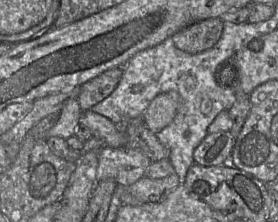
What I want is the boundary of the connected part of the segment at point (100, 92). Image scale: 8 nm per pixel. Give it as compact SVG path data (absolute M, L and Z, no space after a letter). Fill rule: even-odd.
M124 66L115 67L82 84L77 98L82 111L90 110L107 98L116 88L123 71Z

